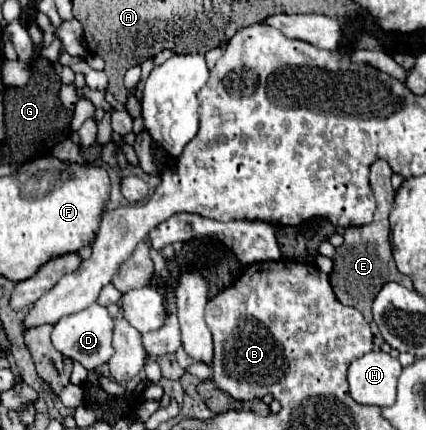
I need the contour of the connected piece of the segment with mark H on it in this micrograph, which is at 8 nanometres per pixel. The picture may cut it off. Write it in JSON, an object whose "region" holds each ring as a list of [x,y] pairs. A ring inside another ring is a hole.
{"region":[[[368,352],[348,368],[350,396],[358,404],[392,406],[396,400],[396,380],[402,372],[398,358],[386,352]]]}

